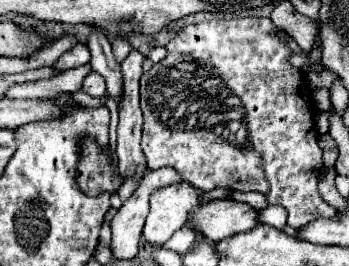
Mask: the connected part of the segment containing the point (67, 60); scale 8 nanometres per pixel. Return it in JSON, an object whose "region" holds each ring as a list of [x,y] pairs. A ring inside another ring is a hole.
{"region":[[[76,44],[72,50],[68,50],[66,54],[62,54],[58,58],[58,62],[54,64],[54,68],[58,70],[70,70],[70,68],[78,68],[82,64],[90,62],[90,52],[86,44]]]}

